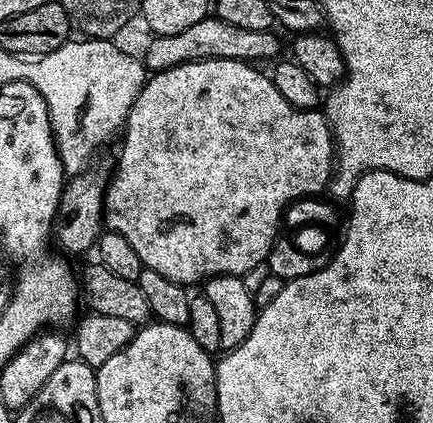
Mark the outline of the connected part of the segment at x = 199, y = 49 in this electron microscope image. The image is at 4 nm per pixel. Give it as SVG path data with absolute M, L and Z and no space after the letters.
M214 16L197 20L197 24L193 24L190 28L185 28L185 32L177 32L173 36L161 34L152 37L150 40L152 42L147 46L145 66L151 72L168 70L177 64L196 62L197 60L209 60L210 58L241 60L242 62L259 64L262 63L262 58L275 60L280 57L279 38L275 35L275 32L271 30L237 28L234 24L225 24L225 20Z

